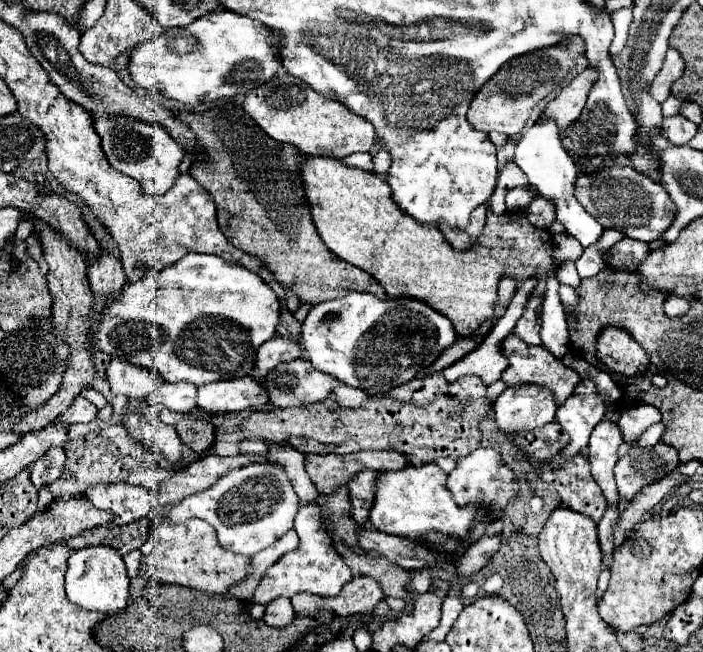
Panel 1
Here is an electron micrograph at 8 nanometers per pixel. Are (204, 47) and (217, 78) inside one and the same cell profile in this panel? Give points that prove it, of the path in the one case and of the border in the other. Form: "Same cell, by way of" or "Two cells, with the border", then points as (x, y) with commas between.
Same cell, by way of (212, 61)

